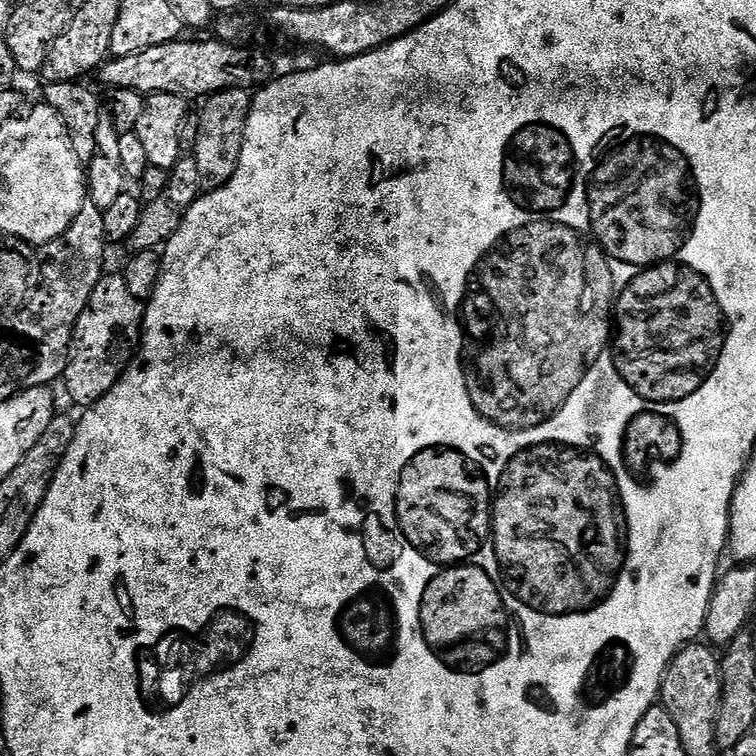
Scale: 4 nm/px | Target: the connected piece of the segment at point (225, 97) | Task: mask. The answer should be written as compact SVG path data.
M227 88L224 92L216 92L207 97L201 104L204 105L200 108L200 116L195 117L198 142L194 155L198 164L198 175L202 178L201 189L204 192L213 192L226 186L226 182L234 178L234 170L238 170L252 96L242 88Z

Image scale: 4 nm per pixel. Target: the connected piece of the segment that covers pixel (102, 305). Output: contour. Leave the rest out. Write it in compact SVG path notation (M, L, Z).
M101 275L100 281L94 286L94 290L86 302L86 310L82 310L76 323L72 344L68 348L69 360L64 367L65 373L71 374L75 370L76 359L79 358L80 352L93 352L96 356L109 352L116 359L116 365L106 369L104 376L108 379L109 385L117 384L120 375L126 371L137 355L140 338L144 331L145 307L145 301L134 298L134 294L130 294L123 275Z

